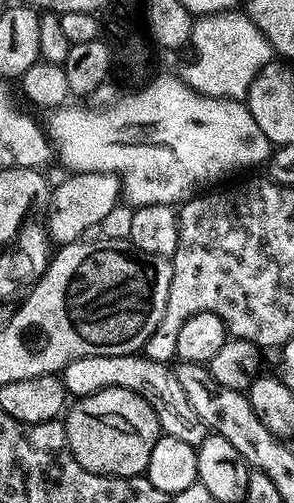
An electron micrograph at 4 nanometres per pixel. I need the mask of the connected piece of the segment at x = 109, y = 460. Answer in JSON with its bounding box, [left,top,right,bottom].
[64,395,160,478]

